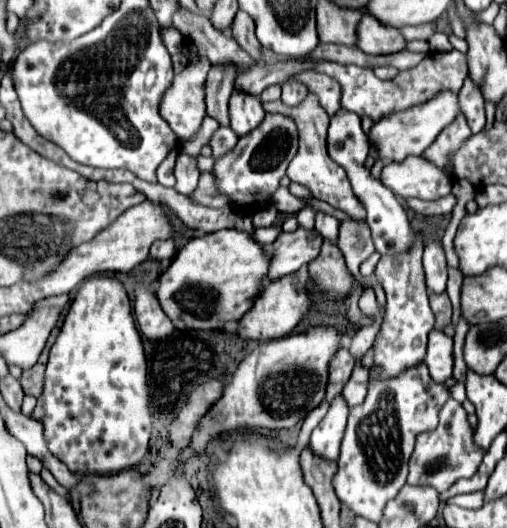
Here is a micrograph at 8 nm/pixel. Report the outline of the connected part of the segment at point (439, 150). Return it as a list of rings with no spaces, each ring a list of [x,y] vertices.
[[[459,115],[447,129],[443,129],[443,133],[439,133],[439,137],[433,141],[431,147],[425,149],[425,153],[421,157],[431,161],[433,165],[437,165],[445,175],[453,177],[451,157],[461,149],[461,145],[469,137],[471,137],[471,129],[469,129],[465,117]]]

